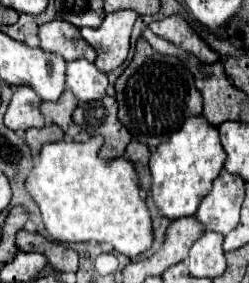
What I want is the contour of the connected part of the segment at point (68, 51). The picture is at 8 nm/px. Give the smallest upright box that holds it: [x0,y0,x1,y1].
[39,20,97,62]

